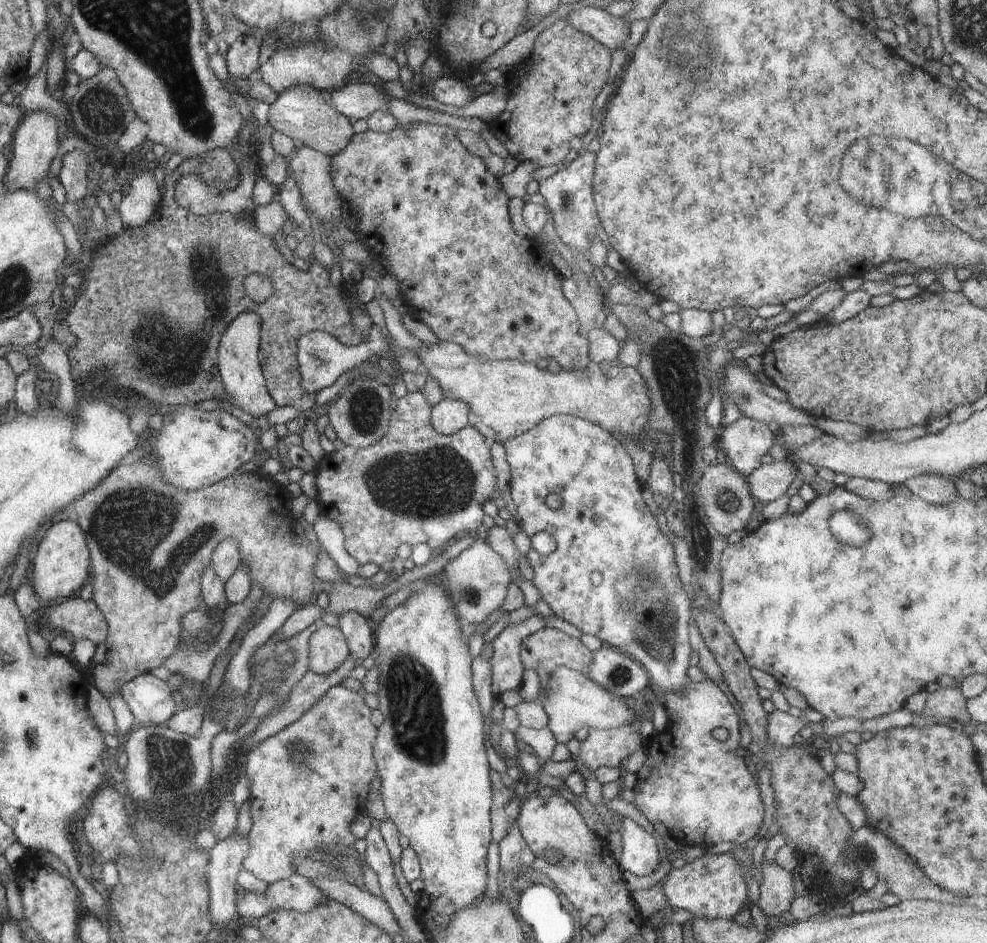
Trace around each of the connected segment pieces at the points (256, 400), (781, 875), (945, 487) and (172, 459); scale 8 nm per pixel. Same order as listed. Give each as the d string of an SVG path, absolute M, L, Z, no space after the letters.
M253 313L239 315L222 336L218 351L218 369L227 402L244 412L251 414L253 418L268 415L278 408L278 404L267 392L263 370L259 360L260 346L262 345L262 325L260 318Z
M765 857L761 872L757 905L769 919L775 921L776 916L789 910L794 900L792 874L775 862L765 861Z
M920 474L908 478L905 486L913 495L922 498L928 504L950 504L956 499L957 488L950 477L936 474Z
M190 408L190 410L178 410L164 416L164 424L158 432L156 438L157 445L152 446L151 454L154 458L158 458L158 466L160 466L160 474L162 480L170 486L176 486L180 490L198 490L198 488L205 488L220 482L224 478L228 478L236 472L243 464L250 462L256 454L256 446L258 438L254 434L254 430L250 426L246 426L244 422L238 420L228 410L214 409L213 411L206 412Z

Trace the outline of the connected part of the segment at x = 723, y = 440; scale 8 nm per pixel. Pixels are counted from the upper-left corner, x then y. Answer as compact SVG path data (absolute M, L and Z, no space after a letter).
M740 417L734 424L725 425L722 436L717 439L731 466L746 478L758 468L760 458L776 443L775 436L766 423Z

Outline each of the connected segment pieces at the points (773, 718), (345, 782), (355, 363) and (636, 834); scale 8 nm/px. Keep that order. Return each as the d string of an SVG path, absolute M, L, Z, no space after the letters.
M776 709L769 715L767 736L772 745L776 747L794 746L794 736L806 723L798 717Z
M342 684L332 686L298 720L272 738L266 738L254 751L246 754L243 775L250 780L248 802L252 829L248 836L250 849L243 860L242 870L271 885L296 875L292 864L294 858L310 859L311 850L328 856L321 844L354 847L356 836L348 826L358 814L365 813L370 782L378 776L373 757L377 726L370 720L371 712L372 709L364 703L362 693Z
M371 324L371 337L357 347L341 344L323 330L313 331L303 335L297 342L297 360L301 373L301 388L304 393L318 393L322 389L332 386L344 373L356 372L363 362L384 356L390 347L385 335L378 326Z
M624 818L622 824L622 855L617 859L619 868L636 876L652 874L661 859L656 839L632 819Z

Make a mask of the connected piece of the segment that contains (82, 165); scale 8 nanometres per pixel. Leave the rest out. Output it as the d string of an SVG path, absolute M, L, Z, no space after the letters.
M75 149L62 155L62 168L58 178L63 187L68 203L83 202L87 195L87 168L88 164L95 163L88 160L88 154Z

